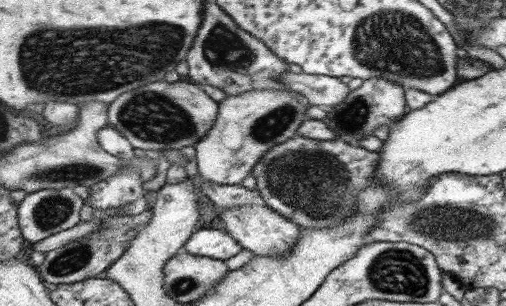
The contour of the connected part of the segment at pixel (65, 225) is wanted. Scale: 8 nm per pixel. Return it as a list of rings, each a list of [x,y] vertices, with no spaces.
[[[68,187],[27,193],[26,198],[19,204],[19,225],[23,231],[23,237],[28,244],[40,243],[49,236],[74,228],[82,220],[80,218],[82,206],[84,206],[84,200]]]

